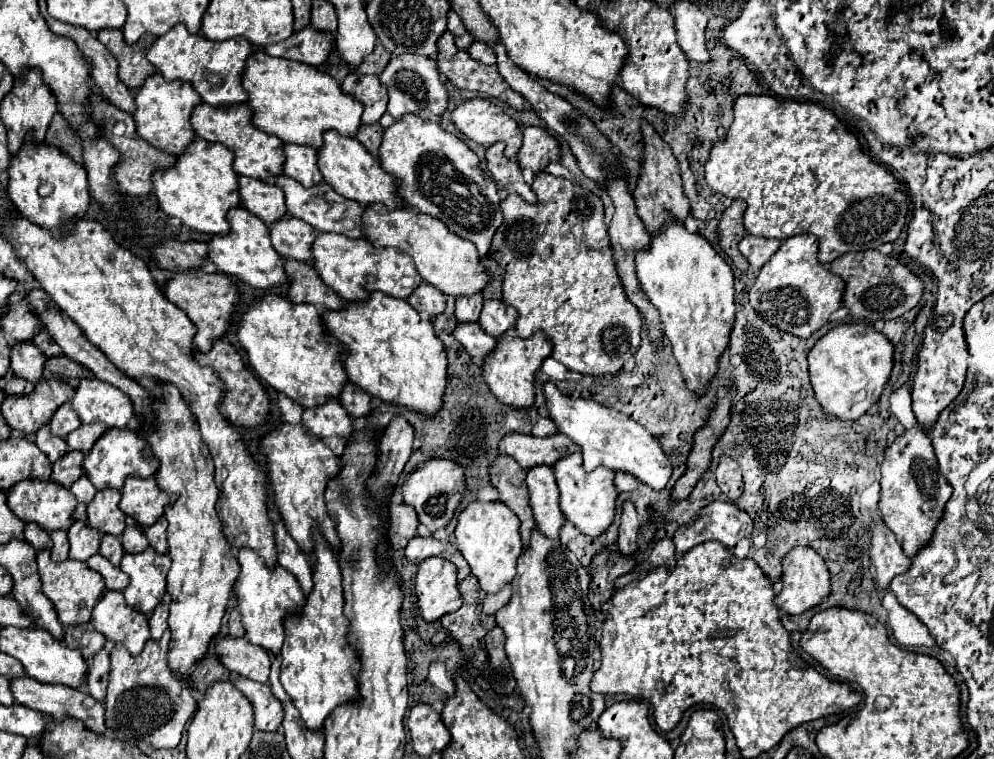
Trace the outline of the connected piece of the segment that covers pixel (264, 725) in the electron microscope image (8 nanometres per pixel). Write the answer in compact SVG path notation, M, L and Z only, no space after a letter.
M238 677L234 685L252 701L256 729L278 731L282 725L282 719L284 719L284 709L282 709L282 703L272 695L270 685L256 683L256 681L244 679L244 677Z

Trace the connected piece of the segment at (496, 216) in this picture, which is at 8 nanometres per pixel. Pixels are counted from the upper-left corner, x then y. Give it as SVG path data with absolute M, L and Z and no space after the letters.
M404 117L384 131L380 145L380 163L384 171L398 177L402 199L408 207L440 219L452 233L476 245L486 255L496 229L502 225L502 209L496 183L480 169L480 159L456 135L446 133L436 121Z

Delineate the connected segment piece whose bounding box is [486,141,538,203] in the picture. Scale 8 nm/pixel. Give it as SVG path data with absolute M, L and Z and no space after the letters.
M500 141L500 143L494 143L492 147L488 147L488 151L486 151L486 163L488 163L488 169L494 177L494 181L498 183L498 187L504 187L508 191L516 191L528 203L538 201L534 191L530 189L530 185L526 185L518 163L504 155L504 147L506 145Z

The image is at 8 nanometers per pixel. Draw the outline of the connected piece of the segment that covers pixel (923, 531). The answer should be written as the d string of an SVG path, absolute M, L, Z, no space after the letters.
M920 425L910 431L904 431L904 435L896 437L888 445L884 453L880 485L882 497L878 509L884 517L884 523L896 535L896 541L900 543L902 551L912 559L922 547L930 543L936 525L944 515L944 507L952 495L952 487L938 471L938 461L934 457L928 433L924 433Z

